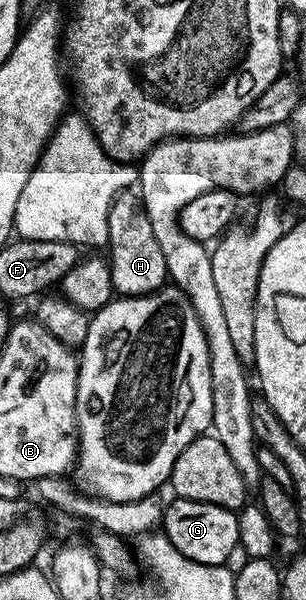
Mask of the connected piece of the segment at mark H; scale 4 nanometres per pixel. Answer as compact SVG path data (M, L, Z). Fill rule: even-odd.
M134 189L116 194L109 208L109 236L105 254L111 264L111 279L116 295L136 298L142 294L154 294L168 285L167 265L161 253L161 244L157 244L157 235L153 233L153 224L149 224L143 199Z

